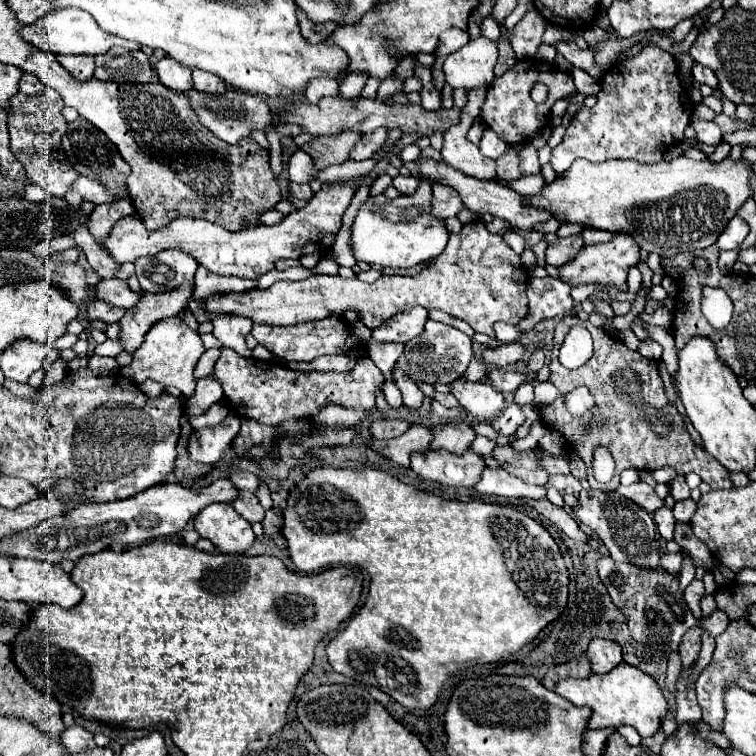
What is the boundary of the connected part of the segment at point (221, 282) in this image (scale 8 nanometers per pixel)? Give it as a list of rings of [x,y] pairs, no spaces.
[[[203,265],[198,266],[195,273],[195,291],[193,291],[193,299],[195,301],[203,301],[215,293],[235,293],[235,291],[245,291],[245,289],[253,289],[255,281],[249,279],[241,279],[241,277],[225,277],[225,275],[217,275],[211,273],[209,269],[205,269]]]

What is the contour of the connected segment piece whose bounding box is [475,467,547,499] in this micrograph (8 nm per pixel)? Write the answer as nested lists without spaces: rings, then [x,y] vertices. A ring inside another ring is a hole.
[[[503,469],[483,471],[481,481],[475,485],[475,491],[487,495],[501,495],[501,497],[527,497],[527,499],[543,499],[547,495],[545,487],[523,483],[523,479],[515,479],[515,475]]]

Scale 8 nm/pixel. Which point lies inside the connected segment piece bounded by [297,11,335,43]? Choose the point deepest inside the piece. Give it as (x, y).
(315, 33)

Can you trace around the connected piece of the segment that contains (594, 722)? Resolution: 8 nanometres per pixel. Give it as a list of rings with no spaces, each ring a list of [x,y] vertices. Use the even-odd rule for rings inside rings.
[[[619,663],[615,669],[603,675],[589,675],[587,679],[561,679],[555,689],[561,697],[571,701],[573,705],[587,705],[593,715],[587,723],[589,729],[599,729],[599,727],[621,727],[621,725],[631,725],[639,731],[641,737],[651,737],[659,727],[661,719],[667,715],[667,701],[661,693],[661,687],[655,683],[653,677],[643,673],[641,669],[629,665],[629,663]]]

